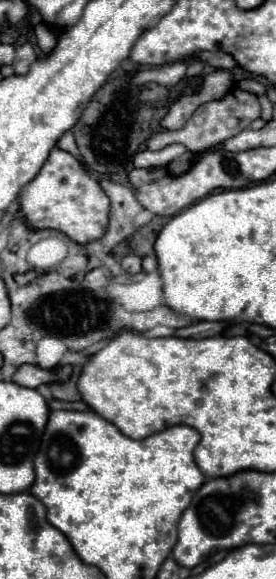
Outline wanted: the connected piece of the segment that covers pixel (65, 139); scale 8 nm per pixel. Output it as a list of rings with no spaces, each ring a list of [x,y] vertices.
[[[68,131],[68,133],[64,133],[64,135],[60,137],[58,147],[60,147],[60,149],[64,149],[64,151],[68,151],[68,153],[72,153],[78,161],[82,161],[82,155],[80,155],[78,145],[76,145],[76,141],[74,141],[74,135],[72,135],[70,131]]]

